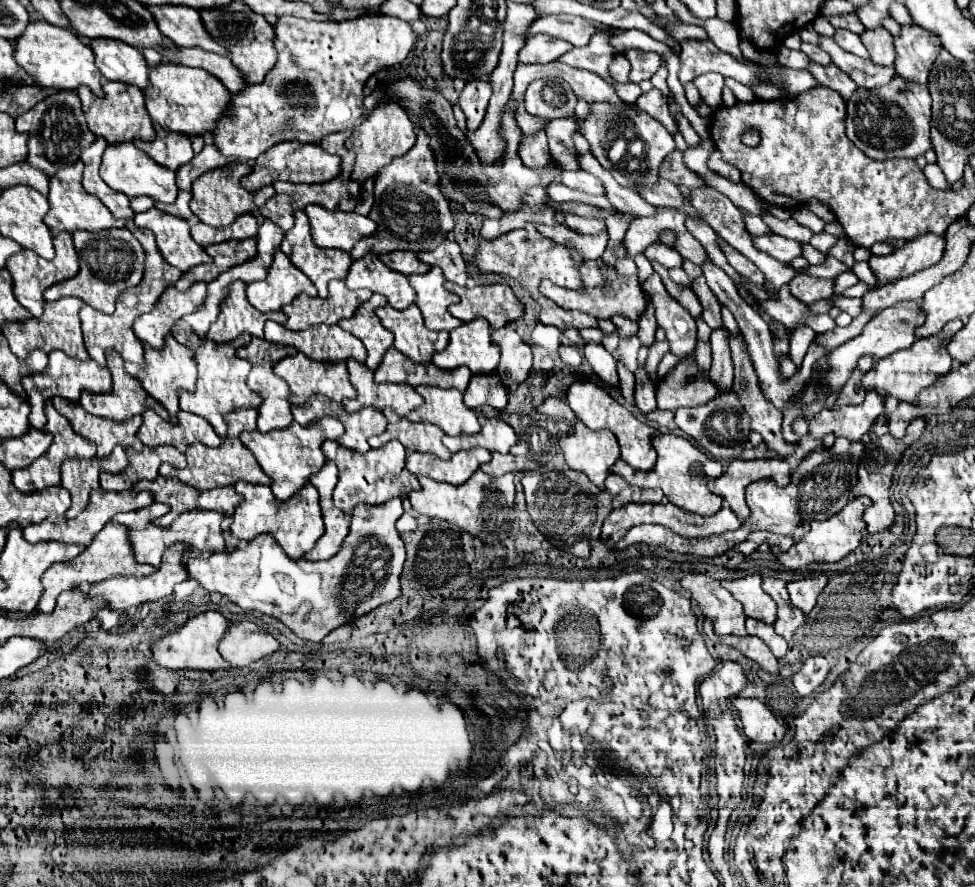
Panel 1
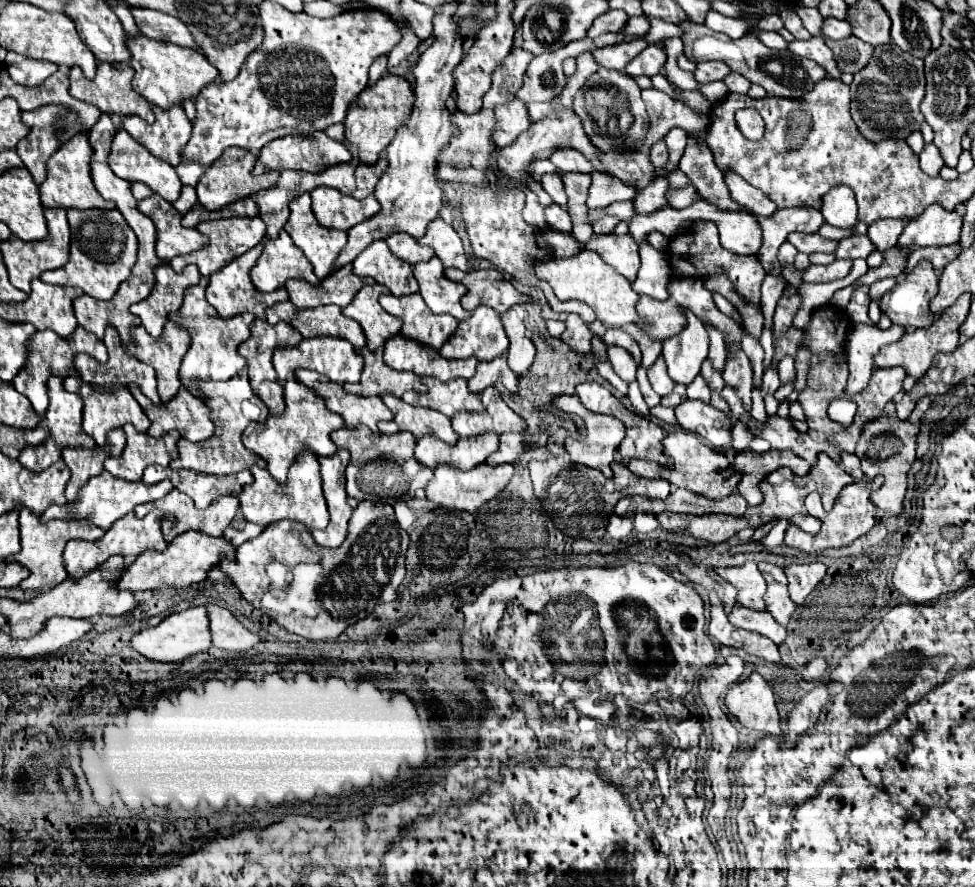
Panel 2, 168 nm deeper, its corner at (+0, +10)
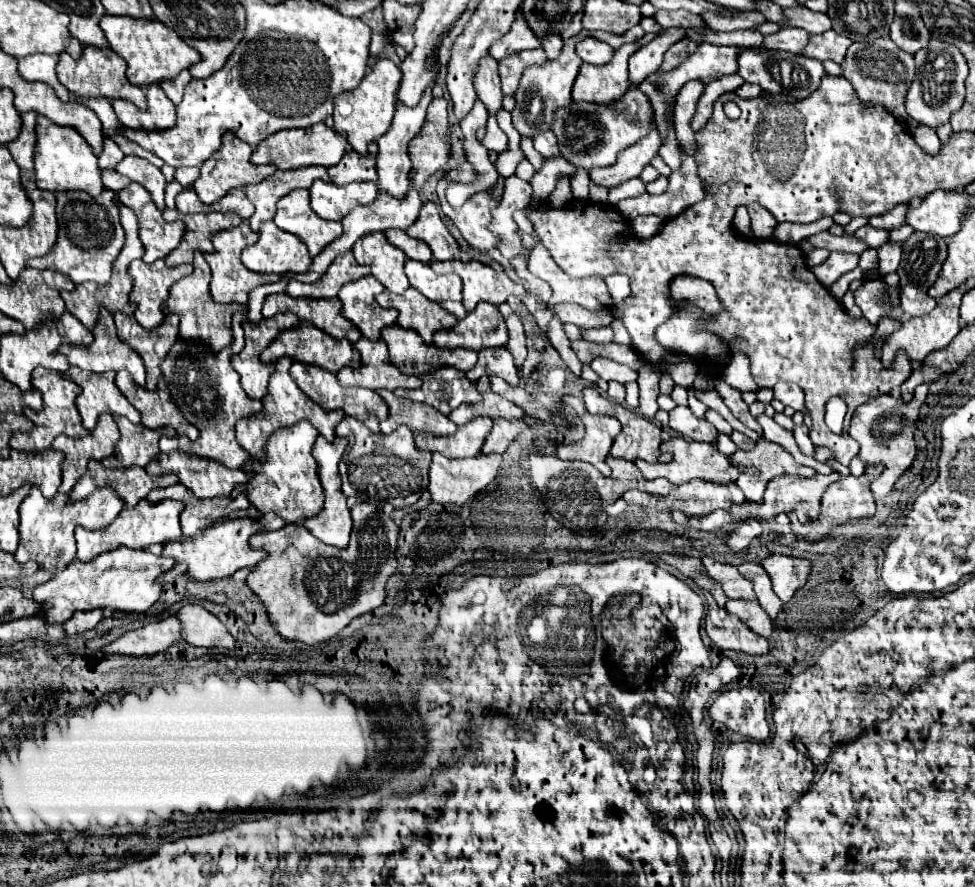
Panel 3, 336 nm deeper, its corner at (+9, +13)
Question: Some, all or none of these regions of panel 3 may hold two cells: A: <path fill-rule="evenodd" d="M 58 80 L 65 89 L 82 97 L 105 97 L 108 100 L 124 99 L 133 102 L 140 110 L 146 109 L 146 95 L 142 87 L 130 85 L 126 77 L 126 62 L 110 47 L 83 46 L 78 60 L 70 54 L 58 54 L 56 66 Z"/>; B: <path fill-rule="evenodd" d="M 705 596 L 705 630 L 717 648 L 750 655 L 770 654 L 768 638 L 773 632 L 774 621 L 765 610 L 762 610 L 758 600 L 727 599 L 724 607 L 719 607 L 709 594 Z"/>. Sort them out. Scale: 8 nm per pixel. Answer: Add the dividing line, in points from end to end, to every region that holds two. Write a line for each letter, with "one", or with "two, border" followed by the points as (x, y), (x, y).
A: one
B: two, border (724, 606), (728, 612), (737, 615), (755, 633), (767, 639)

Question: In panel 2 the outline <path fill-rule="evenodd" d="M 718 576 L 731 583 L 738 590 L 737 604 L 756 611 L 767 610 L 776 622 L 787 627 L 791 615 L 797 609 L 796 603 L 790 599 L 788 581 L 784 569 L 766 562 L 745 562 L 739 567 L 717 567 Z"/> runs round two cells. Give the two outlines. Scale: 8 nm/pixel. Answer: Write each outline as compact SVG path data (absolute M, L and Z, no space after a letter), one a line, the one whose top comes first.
M745 562L739 567L717 567L715 571L738 590L737 604L756 611L766 610L763 597L767 583L756 562Z
M758 562L757 566L767 583L767 590L763 597L766 610L778 624L787 627L797 606L790 599L788 581L784 569L766 562Z

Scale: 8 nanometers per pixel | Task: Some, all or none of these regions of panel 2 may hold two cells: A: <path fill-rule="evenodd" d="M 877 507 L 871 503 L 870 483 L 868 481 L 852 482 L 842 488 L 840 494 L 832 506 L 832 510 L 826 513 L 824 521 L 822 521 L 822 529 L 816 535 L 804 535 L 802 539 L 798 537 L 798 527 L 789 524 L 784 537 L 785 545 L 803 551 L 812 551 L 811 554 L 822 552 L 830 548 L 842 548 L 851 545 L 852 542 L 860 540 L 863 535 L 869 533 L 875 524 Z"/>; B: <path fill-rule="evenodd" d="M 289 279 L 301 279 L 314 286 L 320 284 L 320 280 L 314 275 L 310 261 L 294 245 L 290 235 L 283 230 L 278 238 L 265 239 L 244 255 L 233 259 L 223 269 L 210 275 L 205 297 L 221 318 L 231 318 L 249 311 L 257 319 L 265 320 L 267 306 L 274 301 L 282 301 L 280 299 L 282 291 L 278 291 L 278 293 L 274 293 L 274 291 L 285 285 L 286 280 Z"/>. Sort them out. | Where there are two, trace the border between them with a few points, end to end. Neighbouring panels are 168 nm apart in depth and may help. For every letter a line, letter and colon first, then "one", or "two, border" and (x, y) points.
A: one
B: two, border (263, 242), (261, 253), (250, 270), (249, 277), (253, 286), (258, 291), (273, 292)

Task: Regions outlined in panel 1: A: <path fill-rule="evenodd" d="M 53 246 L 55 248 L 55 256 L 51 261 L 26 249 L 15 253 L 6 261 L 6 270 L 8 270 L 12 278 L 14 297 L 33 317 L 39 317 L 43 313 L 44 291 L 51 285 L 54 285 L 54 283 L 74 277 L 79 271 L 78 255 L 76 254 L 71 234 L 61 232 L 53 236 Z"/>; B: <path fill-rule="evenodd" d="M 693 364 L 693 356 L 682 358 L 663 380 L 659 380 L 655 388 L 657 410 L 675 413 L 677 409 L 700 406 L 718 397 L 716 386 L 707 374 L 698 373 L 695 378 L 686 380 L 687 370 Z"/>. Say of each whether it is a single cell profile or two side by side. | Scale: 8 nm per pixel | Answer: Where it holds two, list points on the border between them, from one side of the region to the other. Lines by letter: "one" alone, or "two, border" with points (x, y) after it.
A: one
B: one

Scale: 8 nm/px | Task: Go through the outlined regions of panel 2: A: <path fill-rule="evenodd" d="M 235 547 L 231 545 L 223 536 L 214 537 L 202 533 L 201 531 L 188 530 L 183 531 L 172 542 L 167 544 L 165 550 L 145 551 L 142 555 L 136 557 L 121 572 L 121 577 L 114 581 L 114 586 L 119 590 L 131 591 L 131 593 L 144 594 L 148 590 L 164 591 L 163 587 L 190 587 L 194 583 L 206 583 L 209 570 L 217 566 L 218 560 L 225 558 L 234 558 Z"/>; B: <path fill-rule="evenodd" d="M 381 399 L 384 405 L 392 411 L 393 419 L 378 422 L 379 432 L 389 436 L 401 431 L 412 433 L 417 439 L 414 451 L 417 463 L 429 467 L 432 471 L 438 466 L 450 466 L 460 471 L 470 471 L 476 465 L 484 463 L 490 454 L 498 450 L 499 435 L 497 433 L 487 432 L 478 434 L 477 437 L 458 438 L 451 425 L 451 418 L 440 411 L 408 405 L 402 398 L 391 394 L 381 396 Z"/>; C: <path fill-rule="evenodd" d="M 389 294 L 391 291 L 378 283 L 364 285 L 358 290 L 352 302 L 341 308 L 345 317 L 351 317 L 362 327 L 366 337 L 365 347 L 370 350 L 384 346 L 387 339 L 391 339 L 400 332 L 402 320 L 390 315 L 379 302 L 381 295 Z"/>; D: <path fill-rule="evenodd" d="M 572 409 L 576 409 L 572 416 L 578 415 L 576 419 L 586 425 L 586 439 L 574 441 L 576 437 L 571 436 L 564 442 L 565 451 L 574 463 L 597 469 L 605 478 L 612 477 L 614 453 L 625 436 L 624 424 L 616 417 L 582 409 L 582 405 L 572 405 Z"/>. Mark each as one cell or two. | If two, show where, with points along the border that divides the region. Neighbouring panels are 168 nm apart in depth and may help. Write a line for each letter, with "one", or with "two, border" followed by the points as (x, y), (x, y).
A: one
B: two, border (459, 438), (454, 444), (448, 444), (433, 434), (423, 435), (417, 440)
C: one
D: one

